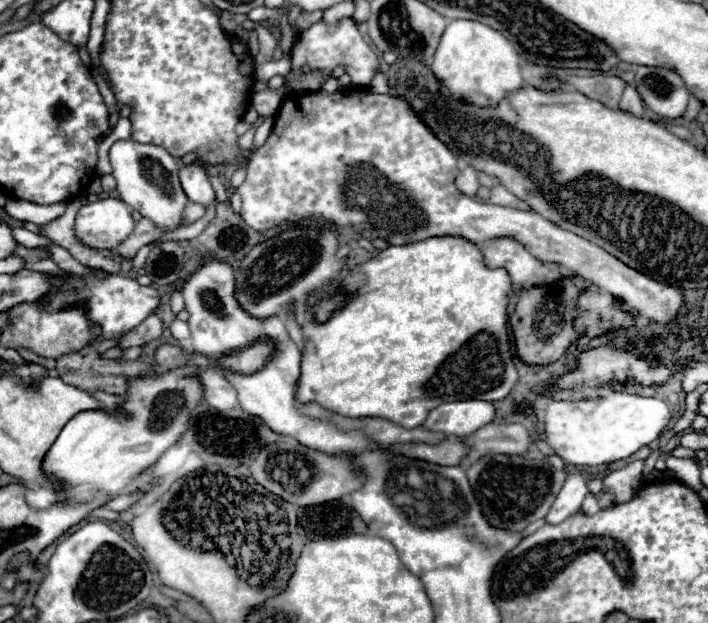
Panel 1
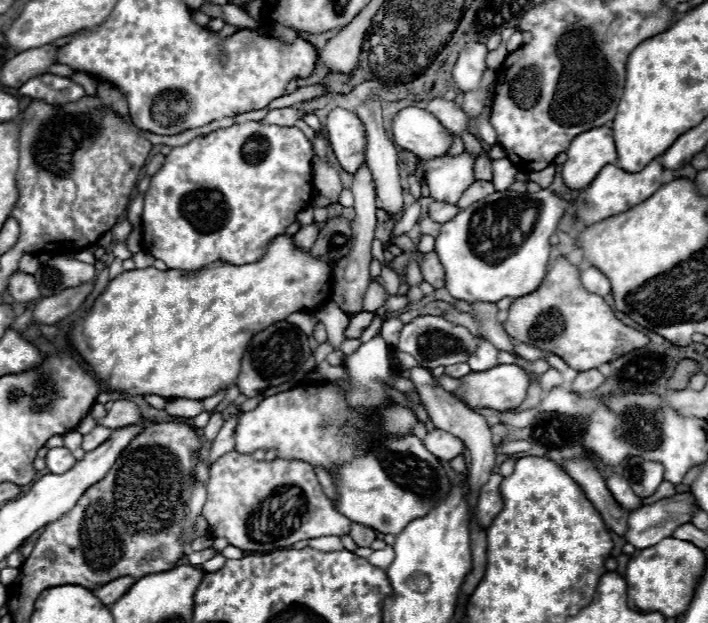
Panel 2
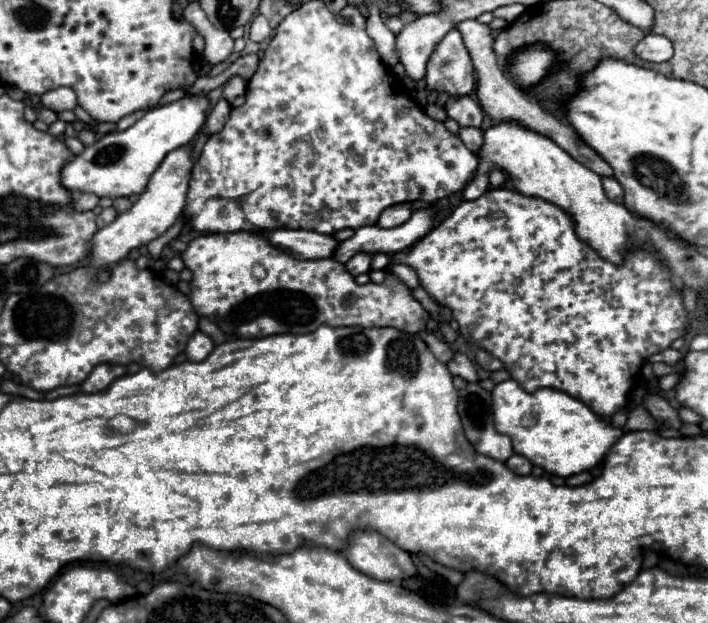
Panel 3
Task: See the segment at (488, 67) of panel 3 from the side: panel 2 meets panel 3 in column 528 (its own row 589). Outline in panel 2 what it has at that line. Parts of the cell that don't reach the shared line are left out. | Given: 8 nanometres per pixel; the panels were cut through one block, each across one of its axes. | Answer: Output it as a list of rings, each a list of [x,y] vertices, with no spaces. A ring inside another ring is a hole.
[[[124,576],[124,578],[118,578],[118,580],[112,580],[112,582],[108,582],[108,584],[104,584],[102,588],[98,588],[98,590],[94,590],[94,594],[102,600],[102,604],[106,604],[106,606],[110,606],[110,604],[114,604],[116,600],[120,600],[128,590],[130,590],[130,586],[134,584],[136,580],[134,578],[130,578],[130,576]]]

